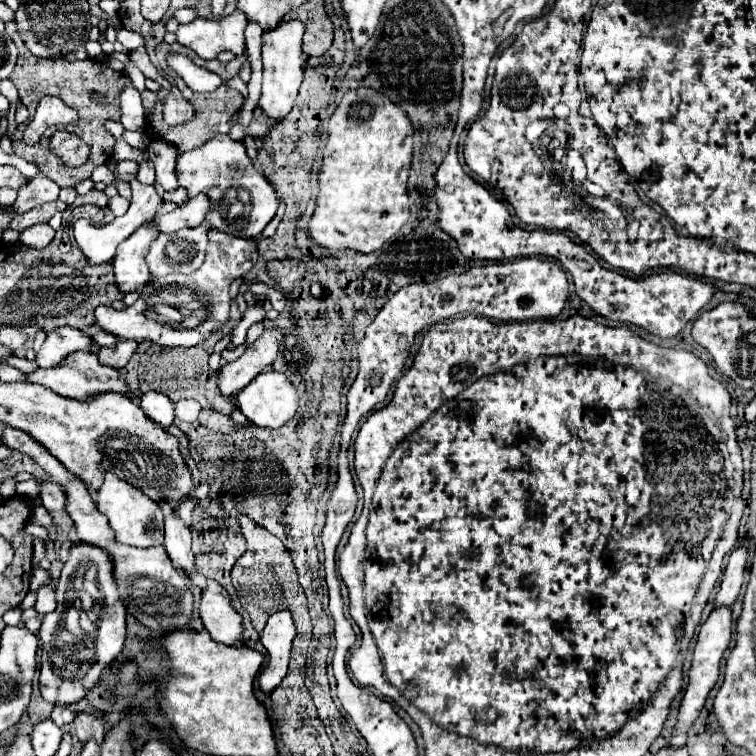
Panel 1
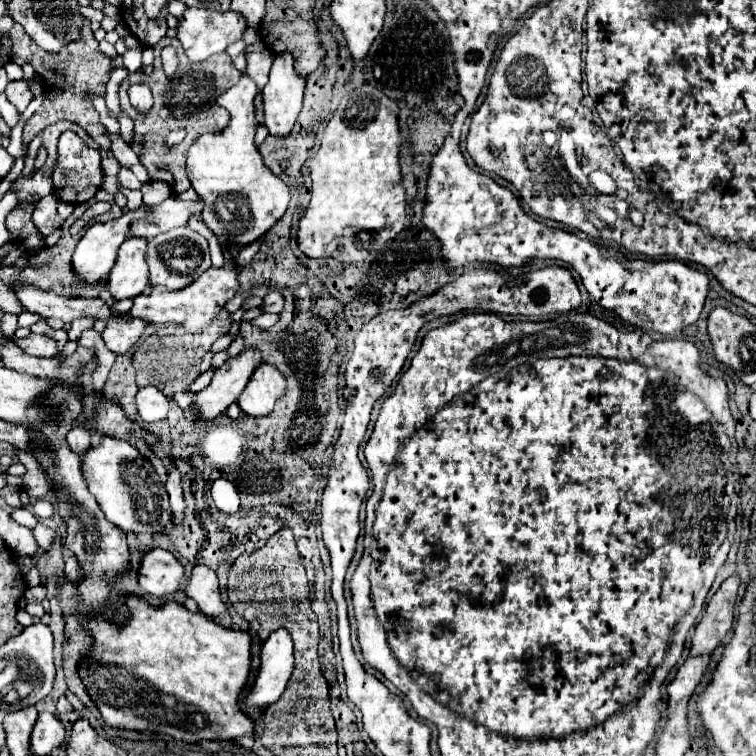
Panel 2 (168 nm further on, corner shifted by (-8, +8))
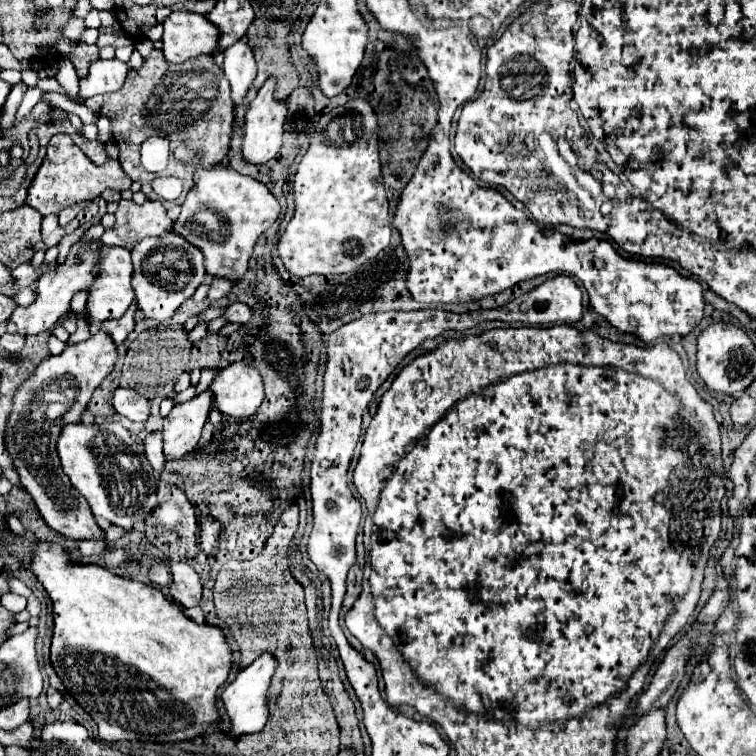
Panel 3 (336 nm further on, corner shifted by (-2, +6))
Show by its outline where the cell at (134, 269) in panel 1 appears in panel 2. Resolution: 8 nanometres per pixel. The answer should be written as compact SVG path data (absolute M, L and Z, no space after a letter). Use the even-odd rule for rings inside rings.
M136 236L126 238L120 246L116 264L108 276L108 290L116 300L138 296L148 286L148 264L146 264L148 240Z

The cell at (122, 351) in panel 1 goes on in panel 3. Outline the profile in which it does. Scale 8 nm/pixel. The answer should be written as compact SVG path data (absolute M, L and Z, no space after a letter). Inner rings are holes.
M130 304L130 308L124 312L124 316L102 322L102 330L108 332L116 344L122 344L126 340L126 336L134 330L134 312L136 312L136 306Z

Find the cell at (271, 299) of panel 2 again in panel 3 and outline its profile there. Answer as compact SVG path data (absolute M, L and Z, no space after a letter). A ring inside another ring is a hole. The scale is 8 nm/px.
M230 304L222 316L234 324L246 324L252 318L252 310L246 304Z

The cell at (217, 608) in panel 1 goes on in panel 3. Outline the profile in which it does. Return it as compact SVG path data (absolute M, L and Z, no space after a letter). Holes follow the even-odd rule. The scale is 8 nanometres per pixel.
M174 562L170 566L172 582L170 582L170 596L176 604L184 608L194 608L202 602L202 580L194 572L192 566L184 562Z

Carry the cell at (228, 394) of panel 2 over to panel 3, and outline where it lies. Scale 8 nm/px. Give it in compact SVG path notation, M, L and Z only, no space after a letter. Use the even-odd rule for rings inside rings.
M210 390L172 408L172 412L164 418L166 460L178 460L196 448L210 408L212 408Z

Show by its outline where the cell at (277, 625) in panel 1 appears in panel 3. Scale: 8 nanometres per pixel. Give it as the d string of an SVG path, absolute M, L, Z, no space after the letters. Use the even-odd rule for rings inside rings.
M262 654L258 660L254 660L252 666L244 668L238 672L236 680L232 684L228 684L222 692L222 702L230 720L230 730L226 730L226 734L230 738L240 738L246 734L256 734L264 728L266 724L266 690L270 686L270 678L276 670L276 660L270 658L270 654Z

